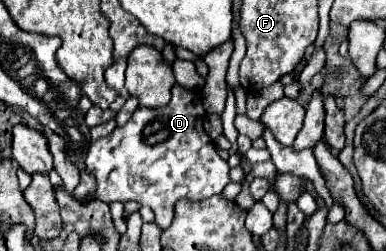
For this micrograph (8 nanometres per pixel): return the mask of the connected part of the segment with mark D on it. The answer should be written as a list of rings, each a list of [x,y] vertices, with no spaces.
[[[174,85],[172,99],[164,107],[138,107],[130,121],[122,127],[116,127],[110,135],[100,137],[90,145],[86,167],[90,173],[94,173],[98,187],[94,193],[94,199],[98,197],[104,203],[114,201],[136,201],[140,205],[150,207],[156,213],[156,225],[160,229],[166,229],[172,223],[174,217],[174,203],[182,197],[186,199],[206,199],[210,195],[222,193],[222,189],[230,183],[228,177],[228,163],[218,155],[214,141],[204,131],[204,119],[206,111],[202,107],[202,97],[198,91],[186,89],[182,85]]]

